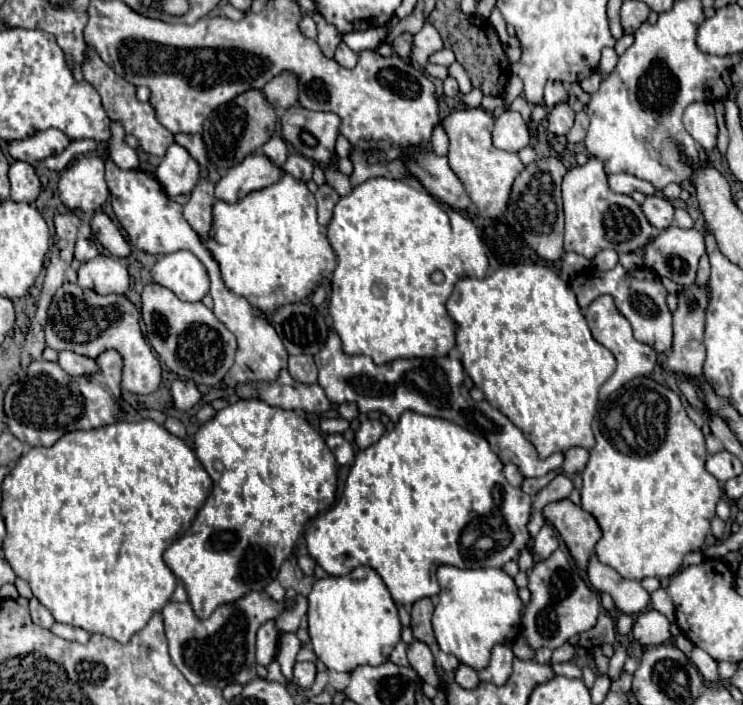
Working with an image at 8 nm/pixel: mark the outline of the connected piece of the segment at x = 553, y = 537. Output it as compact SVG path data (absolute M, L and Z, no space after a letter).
M545 523L533 539L533 551L539 559L547 559L557 547L559 547L559 533L555 531L553 525Z

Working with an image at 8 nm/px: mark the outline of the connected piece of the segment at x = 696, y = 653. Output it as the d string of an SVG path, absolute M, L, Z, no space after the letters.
M694 646L689 655L689 660L697 665L697 669L703 673L703 677L707 681L719 681L721 679L719 671L717 671L717 663L707 653L703 653L701 648Z

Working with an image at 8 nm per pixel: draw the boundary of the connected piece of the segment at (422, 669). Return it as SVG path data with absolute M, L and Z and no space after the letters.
M413 639L409 645L407 645L407 657L409 657L409 663L411 667L417 671L417 675L437 687L439 685L439 675L435 671L435 665L433 665L433 655L431 655L431 649L423 643L423 641L417 641Z

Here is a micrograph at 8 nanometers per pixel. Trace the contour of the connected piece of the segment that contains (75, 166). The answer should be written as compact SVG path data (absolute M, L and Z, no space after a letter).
M87 155L71 163L61 173L59 197L71 211L99 211L109 197L103 159Z

